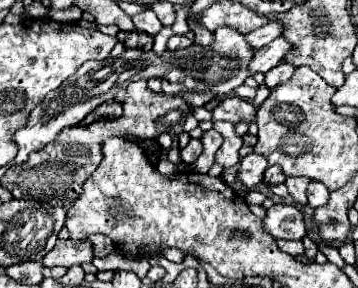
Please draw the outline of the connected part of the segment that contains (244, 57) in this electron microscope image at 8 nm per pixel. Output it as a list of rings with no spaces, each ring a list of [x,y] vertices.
[[[224,25],[214,31],[214,45],[200,47],[190,45],[188,49],[180,49],[176,53],[164,51],[162,55],[142,53],[140,49],[126,49],[120,57],[102,59],[102,61],[88,61],[84,63],[72,77],[68,77],[58,91],[52,91],[46,95],[46,99],[30,113],[28,125],[16,131],[16,143],[18,143],[18,163],[24,163],[30,153],[40,151],[48,143],[56,139],[56,135],[64,127],[72,127],[80,123],[90,111],[94,111],[98,105],[114,99],[114,95],[126,87],[132,81],[138,79],[150,79],[150,77],[166,77],[172,83],[186,83],[188,89],[196,93],[210,91],[214,95],[228,95],[234,91],[234,87],[242,85],[248,77],[248,63],[254,57],[254,51],[250,43],[246,41],[246,35],[238,29]]]

